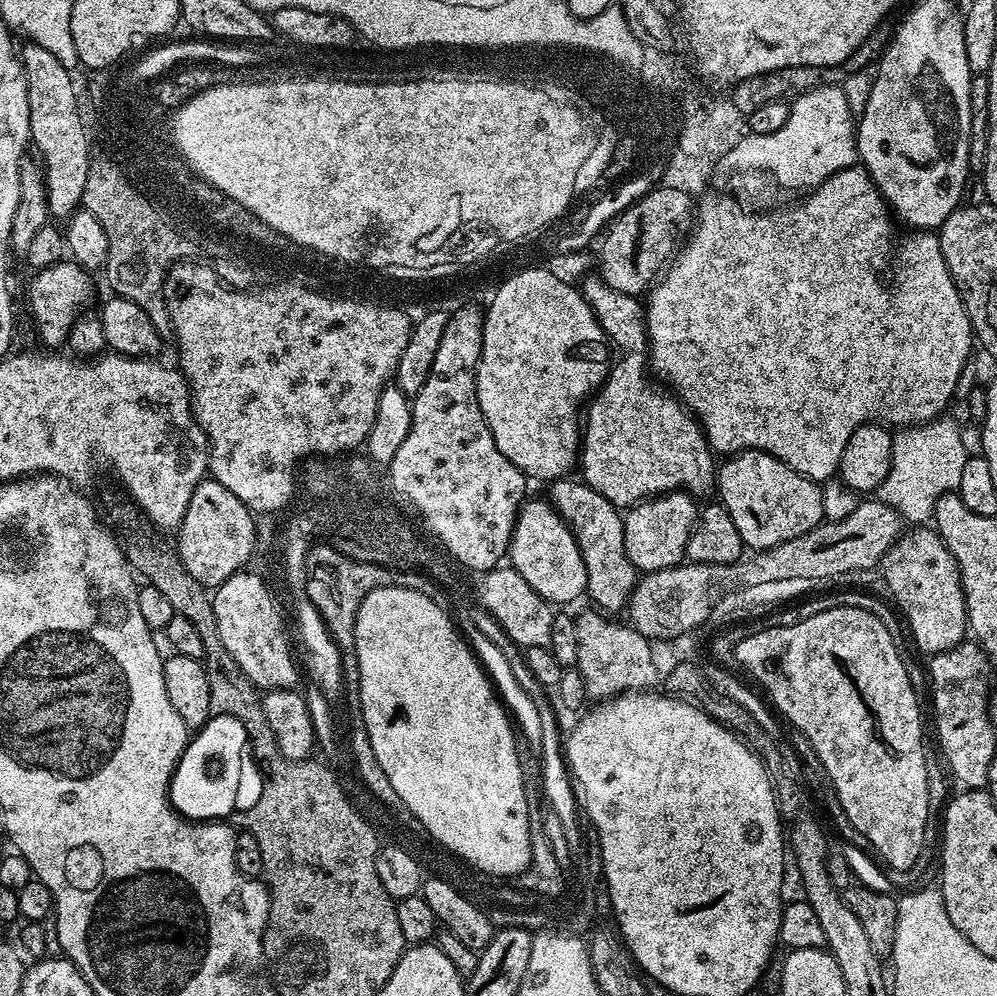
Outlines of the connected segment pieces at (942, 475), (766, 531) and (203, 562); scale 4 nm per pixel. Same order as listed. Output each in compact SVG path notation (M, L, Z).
M944 419L901 429L901 433L893 437L890 472L876 491L884 504L912 524L927 523L935 513L938 498L957 491L961 484L962 469L968 457L962 445L961 427Z
M749 450L725 460L728 461L721 463L718 468L718 500L728 511L730 518L734 518L734 526L738 526L738 534L742 534L742 542L749 549L773 548L790 538L798 538L814 530L824 520L821 485L817 481L798 474L793 468L765 452Z
M205 478L194 490L178 529L180 561L186 566L188 574L205 586L219 586L241 571L256 544L256 524L252 520L255 520L253 513L238 498L234 498L226 486Z

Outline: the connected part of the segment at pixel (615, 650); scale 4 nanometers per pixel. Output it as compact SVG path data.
M591 610L592 612L584 612L581 616L577 615L575 617L576 621L576 630L578 632L578 658L576 659L576 663L574 667L577 671L580 672L580 677L582 678L582 682L585 684L585 694L588 700L596 700L599 702L603 702L605 700L611 700L613 696L619 696L625 692L631 692L633 690L648 690L653 687L652 684L654 682L657 683L658 677L654 670L653 659L650 658L650 642L646 637L642 634L638 634L636 629L629 626L627 623L624 624L607 624L605 617L601 615L599 611Z

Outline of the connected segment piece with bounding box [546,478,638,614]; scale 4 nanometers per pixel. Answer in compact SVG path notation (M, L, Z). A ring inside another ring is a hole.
M561 478L551 481L552 488L546 493L553 508L560 513L564 523L572 532L586 566L587 599L592 599L601 613L623 613L628 607L628 599L638 579L638 569L626 554L624 541L624 517L621 509L611 504L602 494L598 494L584 483L583 479Z

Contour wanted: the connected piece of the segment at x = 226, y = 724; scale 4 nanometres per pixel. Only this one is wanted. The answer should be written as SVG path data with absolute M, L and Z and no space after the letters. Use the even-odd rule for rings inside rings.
M214 714L209 717L207 723L197 731L197 734L189 741L184 750L177 768L172 773L171 786L169 788L169 803L182 817L190 822L214 822L225 819L226 815L235 811L235 800L240 777L240 756L247 747L248 735L245 727L238 718L233 715ZM212 762L218 762L218 774L211 774L208 766Z

